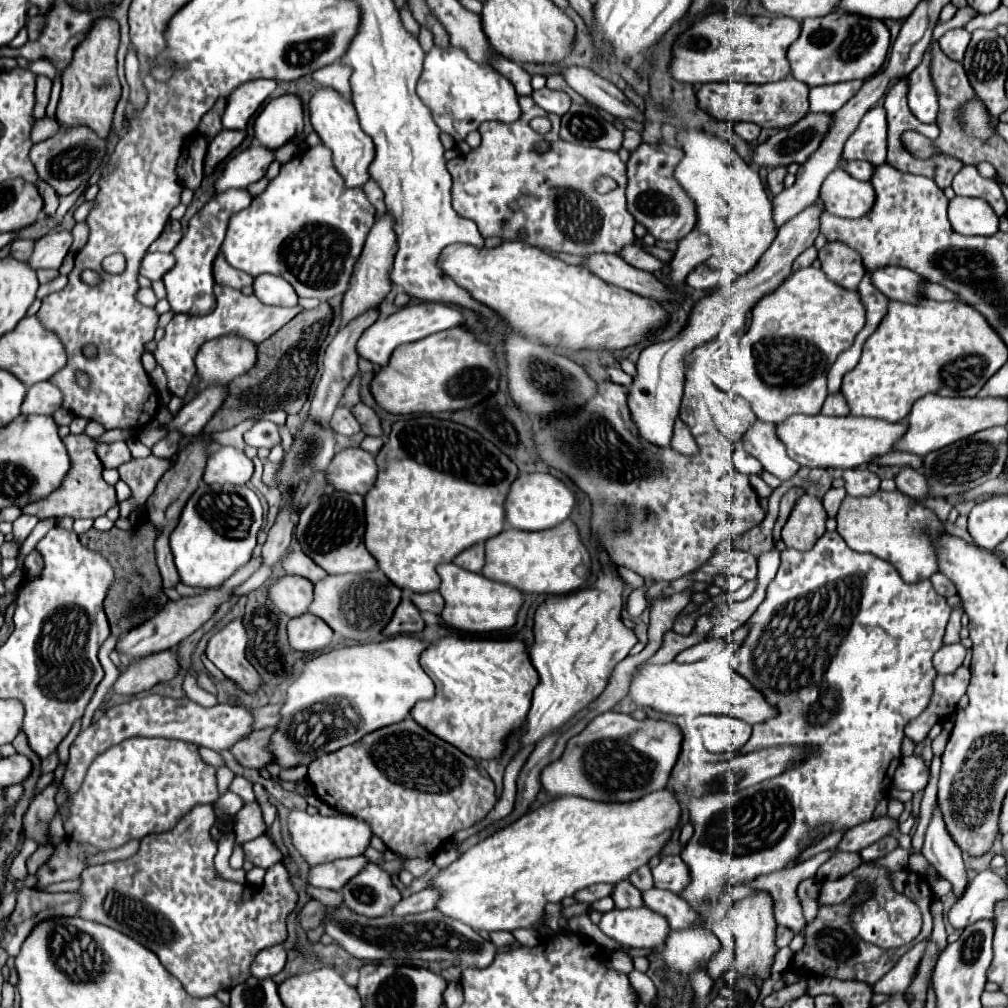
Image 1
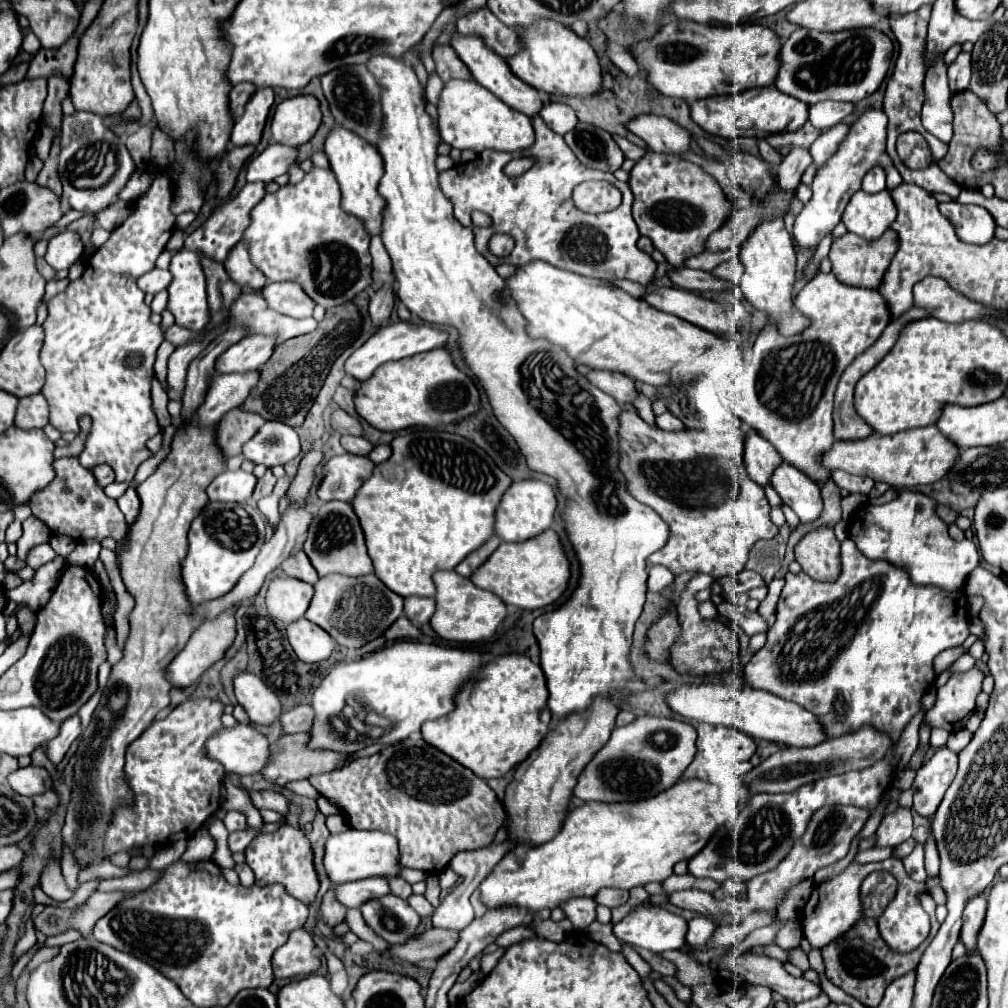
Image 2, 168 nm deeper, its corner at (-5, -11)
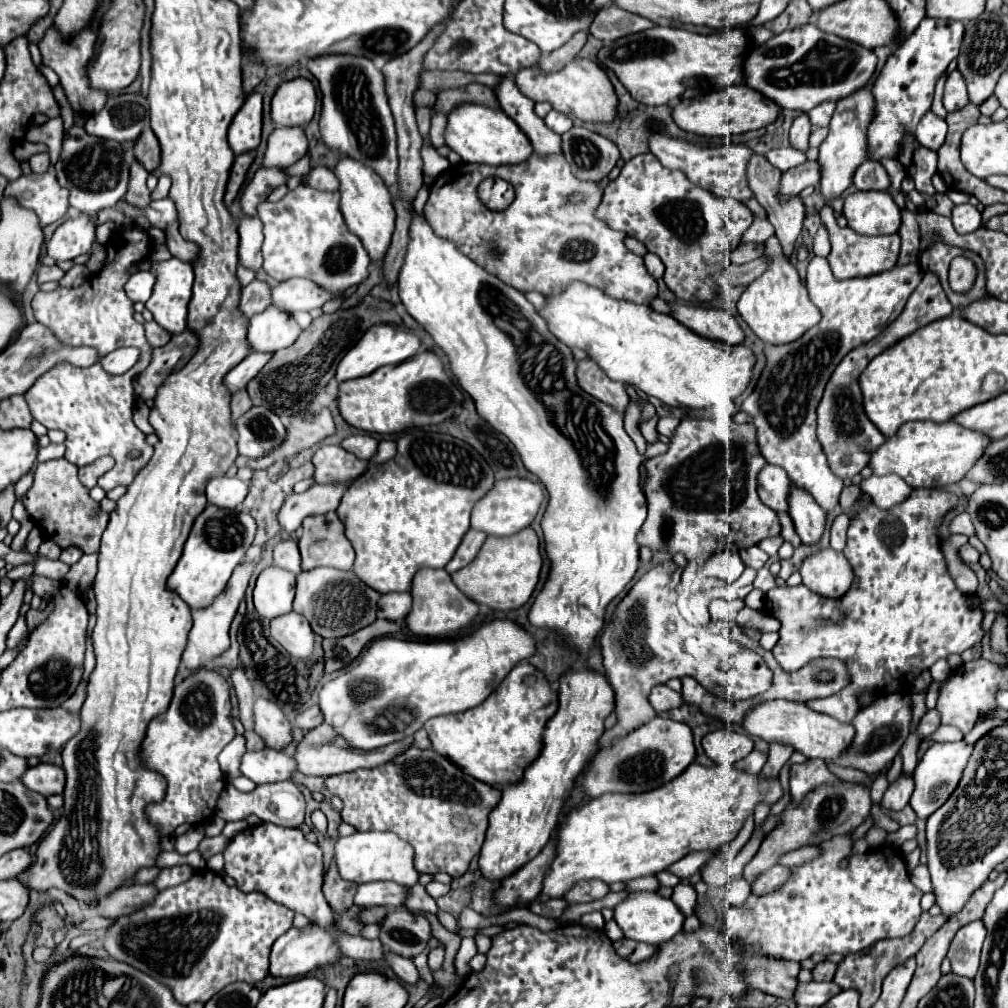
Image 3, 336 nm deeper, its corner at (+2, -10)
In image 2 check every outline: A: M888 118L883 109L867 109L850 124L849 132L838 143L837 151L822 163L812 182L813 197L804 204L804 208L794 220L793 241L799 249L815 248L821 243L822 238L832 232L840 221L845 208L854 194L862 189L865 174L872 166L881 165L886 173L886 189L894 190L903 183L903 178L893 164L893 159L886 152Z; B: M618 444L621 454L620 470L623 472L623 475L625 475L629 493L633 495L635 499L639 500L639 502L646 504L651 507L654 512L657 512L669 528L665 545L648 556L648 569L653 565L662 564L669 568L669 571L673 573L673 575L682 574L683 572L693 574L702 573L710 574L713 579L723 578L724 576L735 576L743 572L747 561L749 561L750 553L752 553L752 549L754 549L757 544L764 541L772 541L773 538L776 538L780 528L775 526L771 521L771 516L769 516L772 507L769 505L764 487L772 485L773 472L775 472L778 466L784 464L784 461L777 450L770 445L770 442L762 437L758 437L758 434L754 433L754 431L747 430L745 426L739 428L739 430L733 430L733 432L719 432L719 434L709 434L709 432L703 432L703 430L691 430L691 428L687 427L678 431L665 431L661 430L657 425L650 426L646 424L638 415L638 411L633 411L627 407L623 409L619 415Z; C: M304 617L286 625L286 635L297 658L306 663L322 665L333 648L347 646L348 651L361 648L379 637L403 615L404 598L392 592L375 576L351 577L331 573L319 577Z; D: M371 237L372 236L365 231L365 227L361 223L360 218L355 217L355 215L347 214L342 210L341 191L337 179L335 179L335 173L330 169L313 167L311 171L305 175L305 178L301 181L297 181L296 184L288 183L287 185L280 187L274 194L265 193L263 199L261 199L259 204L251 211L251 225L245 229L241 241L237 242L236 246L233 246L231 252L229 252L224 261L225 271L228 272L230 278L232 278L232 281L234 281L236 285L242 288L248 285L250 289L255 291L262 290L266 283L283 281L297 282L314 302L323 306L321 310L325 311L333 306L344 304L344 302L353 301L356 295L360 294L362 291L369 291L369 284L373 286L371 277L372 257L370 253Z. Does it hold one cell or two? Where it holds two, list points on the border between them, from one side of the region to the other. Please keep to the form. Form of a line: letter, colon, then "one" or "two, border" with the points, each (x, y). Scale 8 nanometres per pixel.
A: one
B: two, border (748, 430), (743, 448), (745, 469), (748, 475), (763, 487)
C: two, border (304, 617), (327, 632), (337, 646)
D: two, border (241, 239), (247, 243), (250, 261), (264, 275), (268, 282)

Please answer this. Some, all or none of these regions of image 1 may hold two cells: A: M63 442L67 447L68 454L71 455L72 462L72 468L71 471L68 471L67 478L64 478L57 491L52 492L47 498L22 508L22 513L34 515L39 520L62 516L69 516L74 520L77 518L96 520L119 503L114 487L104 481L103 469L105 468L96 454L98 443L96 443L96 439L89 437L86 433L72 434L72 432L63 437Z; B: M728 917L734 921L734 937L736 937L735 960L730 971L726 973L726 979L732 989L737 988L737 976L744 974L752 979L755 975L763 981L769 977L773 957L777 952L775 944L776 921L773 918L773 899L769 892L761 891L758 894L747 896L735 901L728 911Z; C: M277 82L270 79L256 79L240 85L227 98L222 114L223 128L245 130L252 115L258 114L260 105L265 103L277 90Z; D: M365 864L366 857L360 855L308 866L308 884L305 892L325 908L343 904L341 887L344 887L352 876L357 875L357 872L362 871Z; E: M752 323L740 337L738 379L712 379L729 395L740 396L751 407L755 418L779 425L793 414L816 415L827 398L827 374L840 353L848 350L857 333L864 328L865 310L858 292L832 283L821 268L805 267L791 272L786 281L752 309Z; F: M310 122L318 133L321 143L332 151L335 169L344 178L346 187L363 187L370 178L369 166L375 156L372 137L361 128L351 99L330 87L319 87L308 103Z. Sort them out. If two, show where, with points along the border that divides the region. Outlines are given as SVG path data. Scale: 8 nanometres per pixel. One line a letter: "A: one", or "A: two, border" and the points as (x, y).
A: one
B: one
C: one
D: two, border (308, 884), (324, 888), (340, 892)
E: one
F: one

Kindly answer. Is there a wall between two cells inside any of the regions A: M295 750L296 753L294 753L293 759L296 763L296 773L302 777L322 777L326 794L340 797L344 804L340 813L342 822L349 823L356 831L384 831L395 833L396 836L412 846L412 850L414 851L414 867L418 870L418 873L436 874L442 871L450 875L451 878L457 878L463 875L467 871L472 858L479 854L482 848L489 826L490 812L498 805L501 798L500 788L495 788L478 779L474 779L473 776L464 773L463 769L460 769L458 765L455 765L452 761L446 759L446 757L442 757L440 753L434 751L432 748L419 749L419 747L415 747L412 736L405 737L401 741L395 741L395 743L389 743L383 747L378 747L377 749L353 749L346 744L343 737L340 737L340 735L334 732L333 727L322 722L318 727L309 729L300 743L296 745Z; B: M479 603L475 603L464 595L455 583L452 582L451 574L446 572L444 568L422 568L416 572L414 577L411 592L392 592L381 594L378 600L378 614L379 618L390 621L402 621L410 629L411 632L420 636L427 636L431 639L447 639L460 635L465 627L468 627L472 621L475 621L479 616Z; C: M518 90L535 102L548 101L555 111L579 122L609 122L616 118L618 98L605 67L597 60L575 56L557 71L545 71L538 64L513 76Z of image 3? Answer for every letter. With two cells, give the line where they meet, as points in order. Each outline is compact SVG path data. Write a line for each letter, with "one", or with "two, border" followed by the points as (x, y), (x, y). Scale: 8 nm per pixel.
A: two, border (412, 744), (390, 760), (377, 766), (359, 767), (338, 774), (329, 774), (323, 778)
B: two, border (411, 592), (412, 604), (405, 616), (404, 622)
C: one

